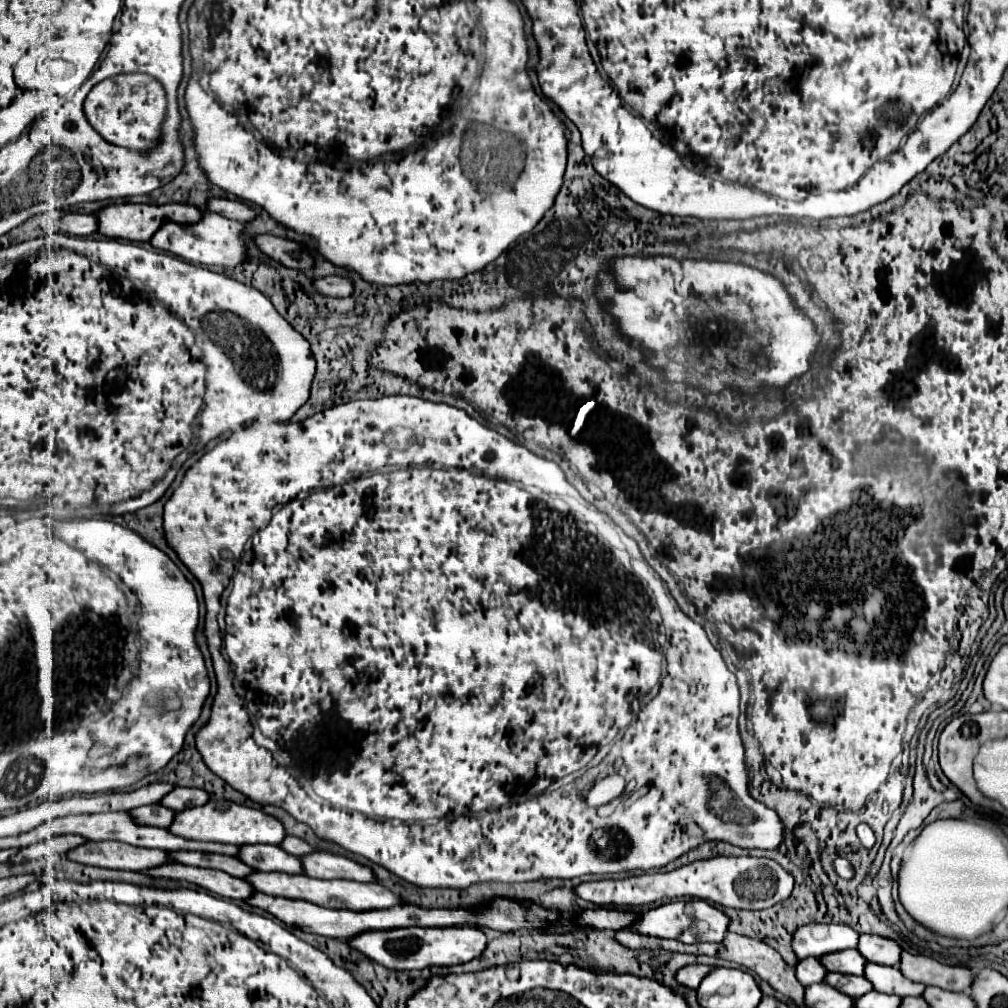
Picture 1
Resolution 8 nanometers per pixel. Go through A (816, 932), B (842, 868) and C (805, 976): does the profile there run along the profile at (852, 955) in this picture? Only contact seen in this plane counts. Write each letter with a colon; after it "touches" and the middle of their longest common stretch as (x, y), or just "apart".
A: touches (839, 950)
B: apart
C: touches (823, 965)

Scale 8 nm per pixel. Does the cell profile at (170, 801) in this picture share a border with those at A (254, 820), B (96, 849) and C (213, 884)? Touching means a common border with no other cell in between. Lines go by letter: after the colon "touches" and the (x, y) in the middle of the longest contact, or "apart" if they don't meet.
A: touches (192, 806)
B: apart
C: apart

